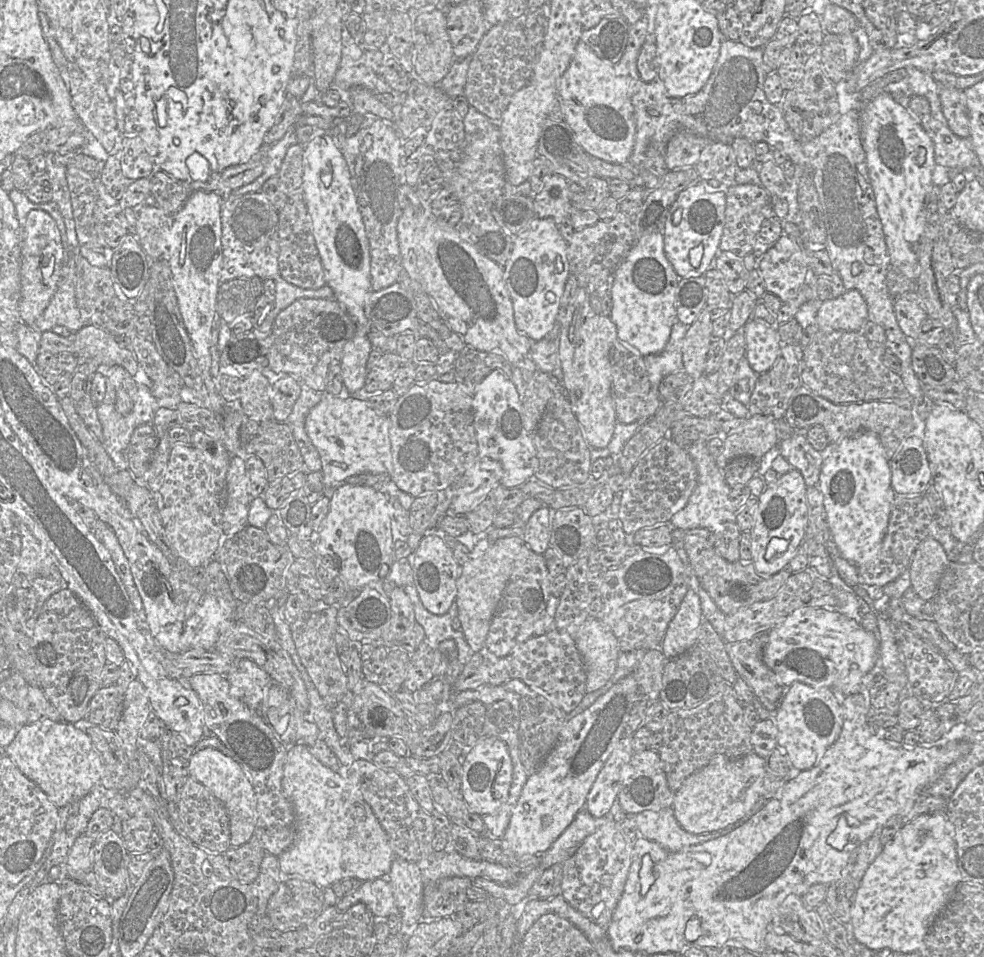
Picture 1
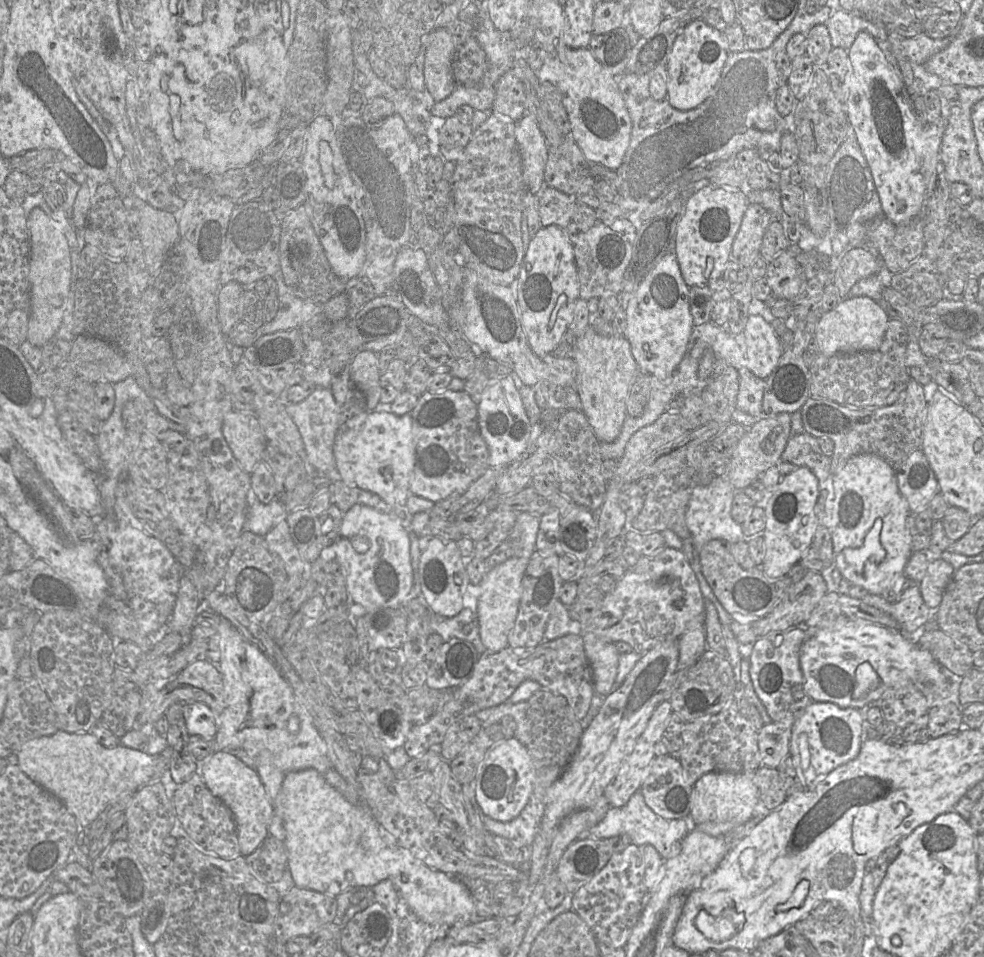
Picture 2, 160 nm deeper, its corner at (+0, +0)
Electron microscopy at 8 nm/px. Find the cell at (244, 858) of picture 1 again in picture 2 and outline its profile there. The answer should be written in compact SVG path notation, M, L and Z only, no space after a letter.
M268 836L253 853L245 856L245 861L259 879L276 883L287 869L285 841Z

